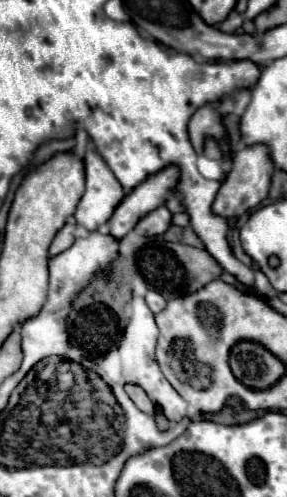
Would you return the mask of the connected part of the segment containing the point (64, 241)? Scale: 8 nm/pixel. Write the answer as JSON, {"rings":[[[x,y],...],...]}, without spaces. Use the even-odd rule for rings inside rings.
{"rings":[[[71,221],[65,223],[65,227],[55,235],[55,239],[51,243],[51,249],[49,249],[49,255],[55,257],[55,255],[63,253],[67,247],[71,247],[71,243],[75,241],[73,233],[75,233],[75,223],[71,223]]]}

